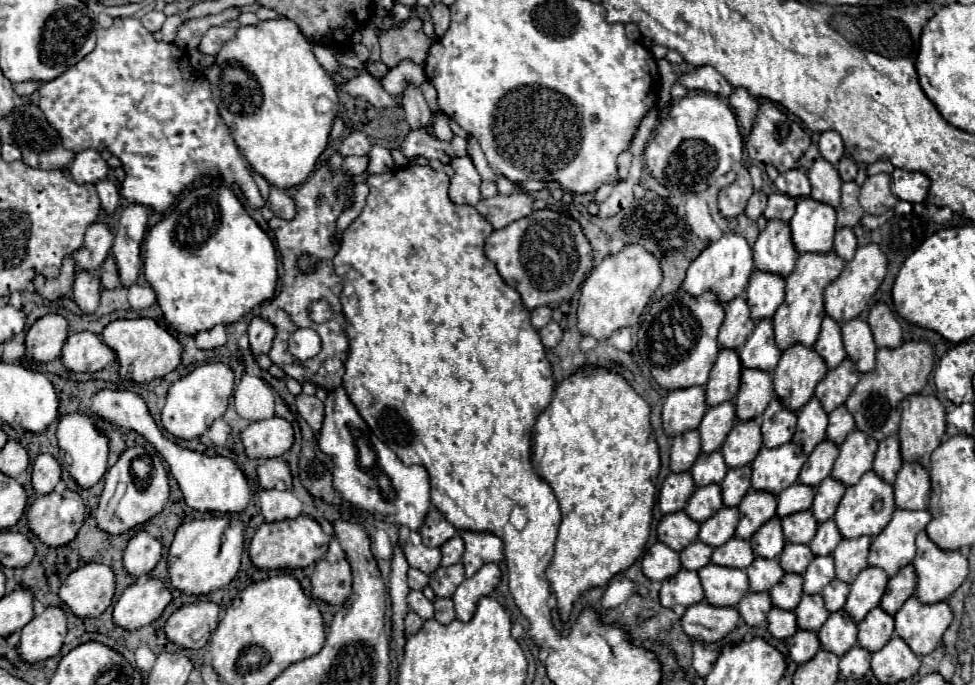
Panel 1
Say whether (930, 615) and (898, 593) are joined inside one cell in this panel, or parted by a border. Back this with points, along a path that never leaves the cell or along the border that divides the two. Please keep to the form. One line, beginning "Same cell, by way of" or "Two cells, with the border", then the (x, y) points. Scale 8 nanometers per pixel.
Two cells, with the border (894, 616), (903, 607), (903, 604), (909, 598), (911, 598), (911, 596), (915, 595)

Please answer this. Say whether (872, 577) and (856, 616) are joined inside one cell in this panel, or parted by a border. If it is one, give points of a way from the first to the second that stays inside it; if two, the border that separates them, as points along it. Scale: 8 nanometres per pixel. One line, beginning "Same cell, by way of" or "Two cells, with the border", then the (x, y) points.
Same cell, by way of (871, 597)

